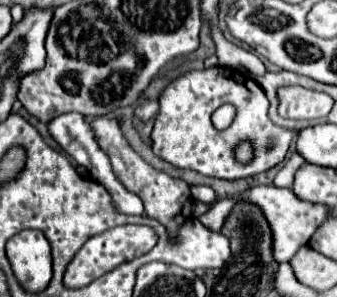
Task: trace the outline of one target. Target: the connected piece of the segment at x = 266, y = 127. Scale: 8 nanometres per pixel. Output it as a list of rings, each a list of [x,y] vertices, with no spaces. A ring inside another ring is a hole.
[[[225,66],[187,70],[171,80],[159,96],[159,114],[151,132],[151,148],[161,160],[177,168],[195,170],[203,176],[225,180],[257,176],[285,158],[289,142],[297,134],[275,126],[267,116],[267,108],[269,100],[261,86],[239,70]],[[223,104],[235,106],[235,120],[229,128],[217,130],[211,122],[211,114]],[[241,140],[253,140],[257,150],[255,160],[247,166],[231,158],[231,148]]]

